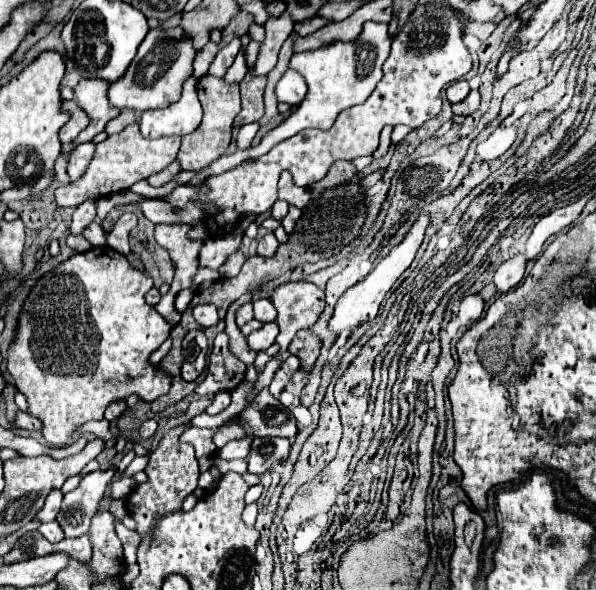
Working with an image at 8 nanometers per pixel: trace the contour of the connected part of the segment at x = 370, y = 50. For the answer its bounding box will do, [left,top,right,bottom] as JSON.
[190,22,390,184]

